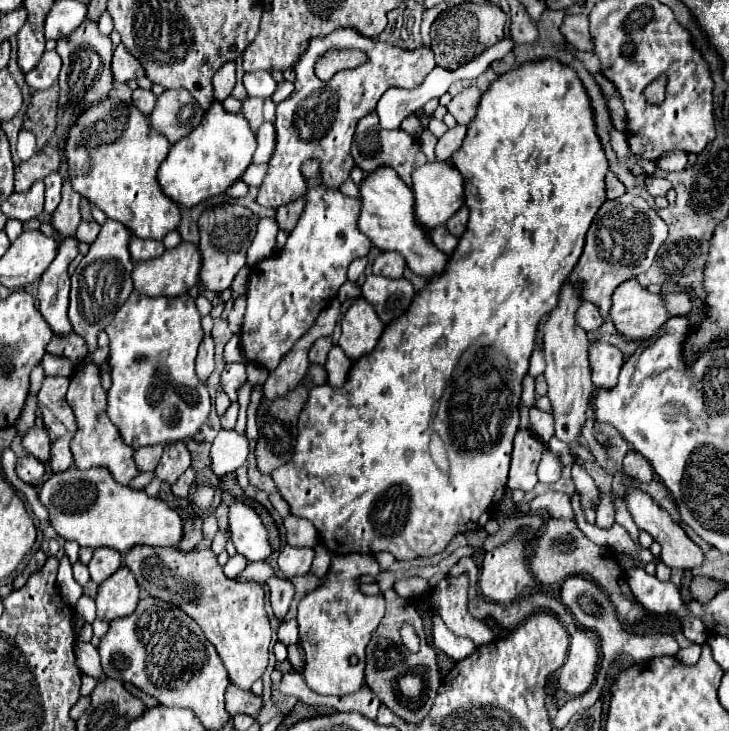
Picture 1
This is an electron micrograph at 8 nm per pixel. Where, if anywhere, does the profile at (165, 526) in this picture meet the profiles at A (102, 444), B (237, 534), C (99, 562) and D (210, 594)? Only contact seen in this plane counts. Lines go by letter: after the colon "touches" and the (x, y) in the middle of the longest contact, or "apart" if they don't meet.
A: touches (105, 469)
B: apart
C: touches (110, 548)
D: touches (150, 546)

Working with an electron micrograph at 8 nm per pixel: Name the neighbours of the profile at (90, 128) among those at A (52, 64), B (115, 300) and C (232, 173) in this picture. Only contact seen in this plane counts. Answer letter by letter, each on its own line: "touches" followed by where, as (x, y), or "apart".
A: apart
B: touches (121, 223)
C: touches (158, 181)

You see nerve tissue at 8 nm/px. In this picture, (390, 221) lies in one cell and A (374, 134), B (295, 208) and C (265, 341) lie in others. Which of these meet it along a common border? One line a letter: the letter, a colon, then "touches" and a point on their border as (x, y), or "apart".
A: touches (394, 170)
B: apart
C: touches (357, 224)

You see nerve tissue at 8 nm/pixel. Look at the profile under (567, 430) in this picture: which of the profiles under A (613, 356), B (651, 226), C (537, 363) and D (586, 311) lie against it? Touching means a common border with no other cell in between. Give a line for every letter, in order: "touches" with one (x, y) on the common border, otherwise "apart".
A: touches (589, 365)
B: touches (576, 289)
C: touches (545, 360)
D: touches (577, 322)

